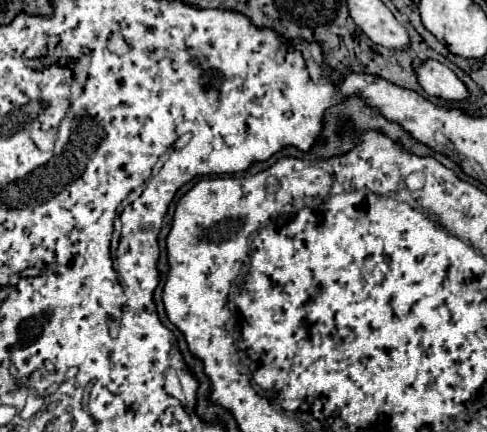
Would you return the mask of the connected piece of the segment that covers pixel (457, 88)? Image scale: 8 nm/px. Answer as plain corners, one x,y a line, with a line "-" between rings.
423,60
417,68
417,80
421,80
421,88
429,96
439,96
443,100
463,100
469,96
465,84
441,62

